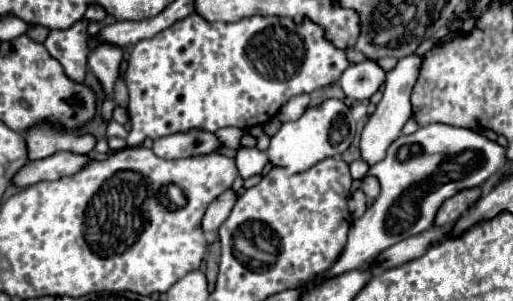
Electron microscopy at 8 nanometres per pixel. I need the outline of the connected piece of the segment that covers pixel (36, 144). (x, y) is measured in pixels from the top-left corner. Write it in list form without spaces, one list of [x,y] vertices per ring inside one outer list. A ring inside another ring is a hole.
[[[39,124],[27,132],[27,148],[29,148],[29,160],[41,160],[47,158],[59,150],[89,154],[95,146],[95,138],[85,134],[69,134],[65,130],[53,128],[49,124]]]

